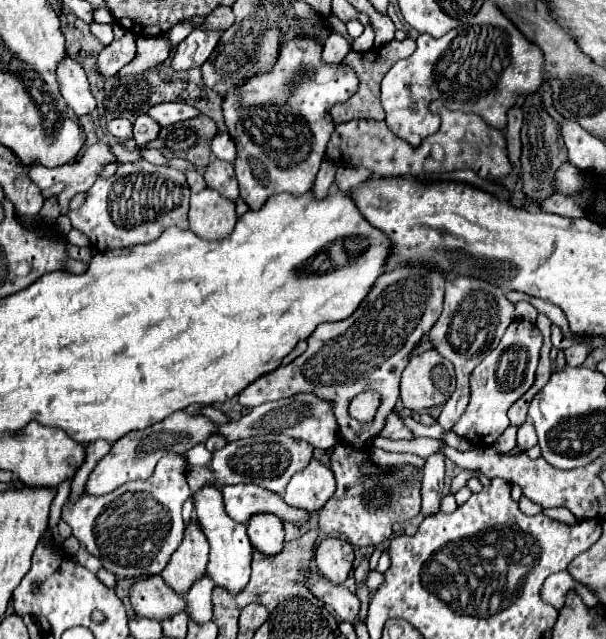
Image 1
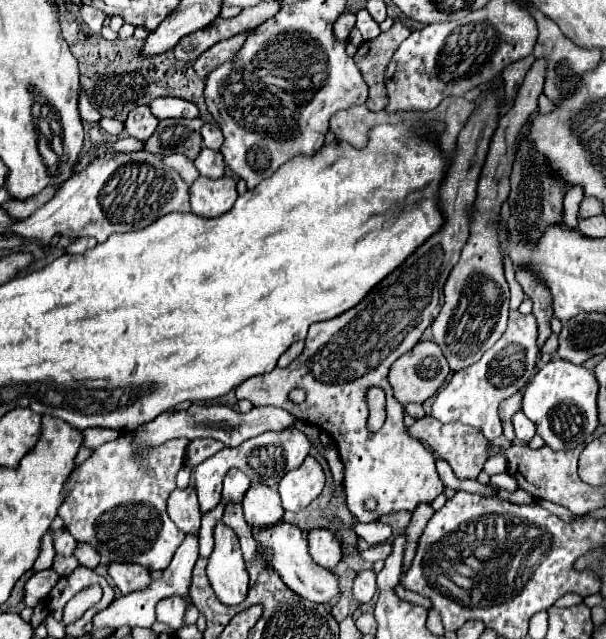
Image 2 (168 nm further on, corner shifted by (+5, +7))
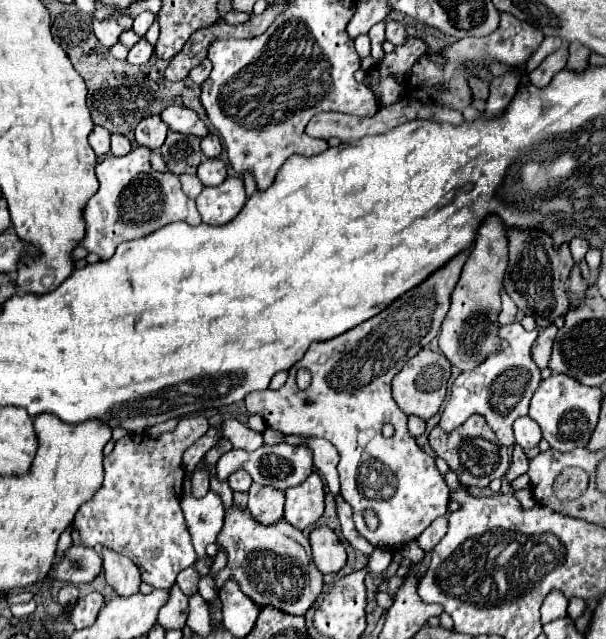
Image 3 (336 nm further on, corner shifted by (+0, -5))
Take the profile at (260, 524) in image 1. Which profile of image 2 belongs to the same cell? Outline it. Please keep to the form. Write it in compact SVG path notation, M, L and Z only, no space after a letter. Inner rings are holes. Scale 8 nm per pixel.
M251 484L247 496L243 496L243 510L247 524L259 528L275 524L279 518L283 518L283 508L277 490L263 484Z

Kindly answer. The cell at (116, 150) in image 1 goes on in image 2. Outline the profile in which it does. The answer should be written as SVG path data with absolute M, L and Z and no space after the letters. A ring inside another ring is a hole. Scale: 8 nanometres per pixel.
M201 118L161 120L153 136L145 142L145 150L161 156L179 152L179 154L185 154L189 160L195 160L195 156L203 148L201 132L199 132L201 126L203 126Z

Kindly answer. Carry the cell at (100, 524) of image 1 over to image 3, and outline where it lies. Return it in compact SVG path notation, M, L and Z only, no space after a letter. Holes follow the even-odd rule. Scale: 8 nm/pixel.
M192 414L192 416L184 416L182 422L178 422L178 426L176 426L174 432L162 434L162 436L158 436L158 438L144 438L144 436L148 436L148 434L142 434L142 436L126 434L124 438L120 438L120 440L116 442L114 450L104 458L104 482L102 482L102 488L96 492L96 496L94 496L92 500L84 502L84 504L80 506L80 510L76 512L76 516L74 516L74 526L76 526L78 532L80 532L82 544L84 544L84 546L90 546L90 548L110 548L110 550L114 550L114 552L118 552L118 554L130 558L130 560L142 570L142 580L148 582L148 584L152 584L154 588L170 588L170 586L174 586L176 576L178 576L184 568L188 568L188 566L192 566L192 564L196 562L196 552L194 552L194 548L192 548L190 534L188 534L188 528L186 528L186 520L184 520L184 514L182 514L182 508L180 508L180 500L182 500L182 480L184 480L182 454L184 454L200 436L204 436L204 434L208 432L208 428L210 428L210 426L208 426L208 418L206 418L206 416L202 416L202 414Z

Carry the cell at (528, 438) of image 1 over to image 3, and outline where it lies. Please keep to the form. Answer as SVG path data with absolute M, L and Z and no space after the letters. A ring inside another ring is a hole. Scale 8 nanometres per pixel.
M522 416L520 420L514 422L514 436L516 436L516 444L520 444L524 450L538 446L538 442L542 440L540 426L532 422L528 416Z

